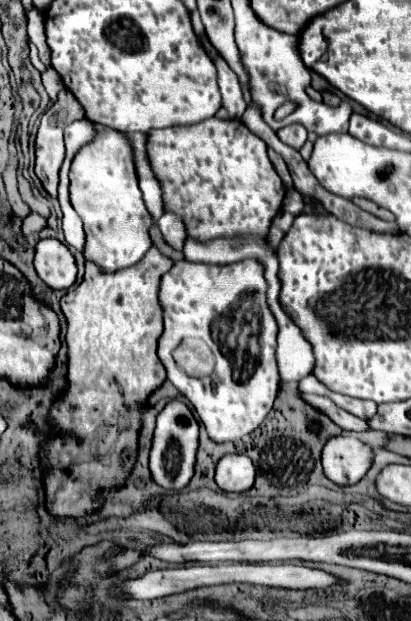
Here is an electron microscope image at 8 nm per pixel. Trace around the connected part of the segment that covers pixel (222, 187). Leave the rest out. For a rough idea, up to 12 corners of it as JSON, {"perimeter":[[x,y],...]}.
{"perimeter":[[240,118],[146,134],[186,238],[264,236],[284,186]]}

